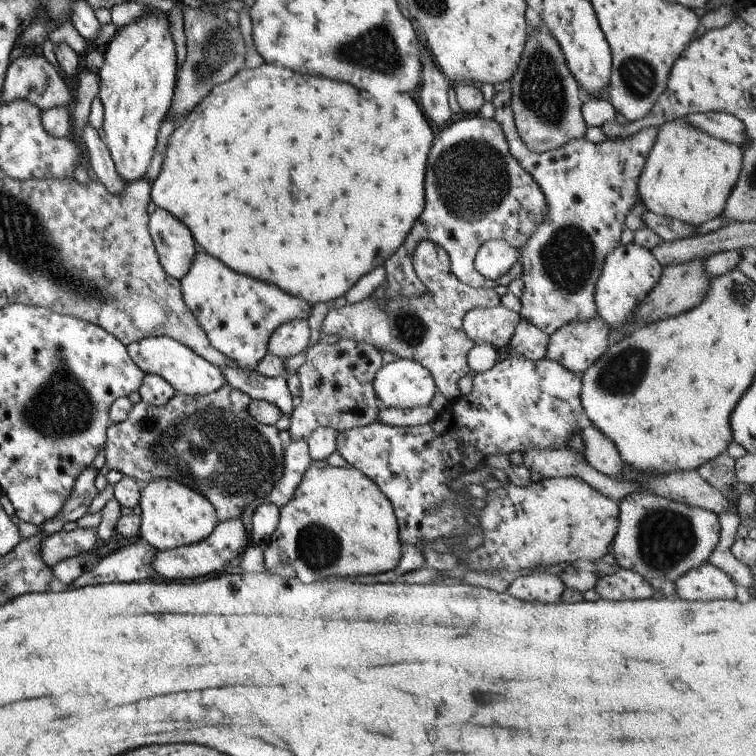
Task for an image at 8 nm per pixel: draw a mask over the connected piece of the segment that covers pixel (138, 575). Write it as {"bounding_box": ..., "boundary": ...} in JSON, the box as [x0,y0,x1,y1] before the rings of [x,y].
{"bounding_box":[71,537,159,588],"boundary":[[[138,537],[135,542],[114,550],[101,558],[91,570],[82,572],[71,588],[105,584],[105,582],[137,582],[153,578],[153,559],[159,552],[154,546]]]}

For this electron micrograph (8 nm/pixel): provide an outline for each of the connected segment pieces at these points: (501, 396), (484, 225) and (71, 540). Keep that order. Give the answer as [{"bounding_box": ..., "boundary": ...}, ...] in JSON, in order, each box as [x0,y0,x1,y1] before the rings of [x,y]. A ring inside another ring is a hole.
[{"bounding_box":[336,355,584,550],"boundary":[[[521,355],[511,356],[511,358],[503,358],[489,368],[489,370],[475,374],[472,378],[470,391],[466,395],[460,395],[443,410],[436,412],[435,418],[431,422],[426,422],[422,425],[408,427],[392,427],[383,423],[373,421],[371,424],[363,425],[362,427],[353,427],[344,431],[339,431],[336,434],[336,450],[339,456],[359,472],[362,472],[370,478],[385,495],[385,498],[391,503],[396,523],[398,526],[398,537],[401,542],[413,544],[419,550],[419,543],[426,542],[427,546],[433,546],[433,541],[437,538],[449,538],[452,536],[465,536],[476,531],[475,527],[469,525],[469,522],[463,515],[465,513],[472,514],[473,510],[469,506],[465,496],[452,491],[447,484],[452,478],[459,478],[463,473],[473,471],[480,468],[484,464],[484,460],[493,455],[507,455],[509,452],[523,453],[531,449],[565,449],[568,442],[572,439],[578,430],[577,416],[580,412],[584,412],[580,405],[580,380],[574,376],[571,371],[563,368],[558,362],[550,361],[543,357],[542,359],[532,361],[522,357]]]},{"bounding_box":[382,114,546,301],"boundary":[[[479,114],[458,115],[444,126],[434,128],[432,142],[425,166],[424,207],[417,220],[411,225],[401,246],[382,264],[386,277],[384,285],[385,301],[405,297],[406,299],[423,298],[429,295],[427,288],[416,276],[412,267],[412,252],[422,240],[428,240],[442,248],[448,256],[451,272],[463,284],[474,289],[504,290],[516,278],[520,278],[522,266],[519,261],[502,276],[495,280],[486,279],[475,270],[473,261],[479,247],[491,239],[506,242],[514,249],[520,249],[546,215],[546,200],[537,183],[525,172],[509,154],[508,144],[502,135],[500,126],[491,119],[484,119]]]},{"bounding_box":[38,529,96,566],"boundary":[[[76,529],[64,532],[57,531],[41,539],[38,555],[48,566],[61,562],[83,552],[89,552],[96,540],[96,531],[91,529]]]}]

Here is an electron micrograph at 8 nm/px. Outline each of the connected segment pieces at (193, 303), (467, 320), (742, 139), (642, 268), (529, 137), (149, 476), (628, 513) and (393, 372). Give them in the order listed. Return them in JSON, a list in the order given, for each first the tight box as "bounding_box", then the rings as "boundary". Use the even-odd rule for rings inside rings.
[{"bounding_box":[179,249,311,371],"boundary":[[[197,249],[187,274],[179,282],[183,302],[197,321],[203,334],[207,337],[208,343],[232,361],[239,369],[245,371],[256,370],[261,358],[268,353],[268,338],[279,325],[295,319],[307,320],[309,316],[311,304],[306,300],[283,292],[274,284],[236,273],[220,260],[213,258],[210,254],[200,249]]]},{"bounding_box":[462,304,520,349],"boundary":[[[500,304],[489,308],[472,308],[462,318],[464,333],[474,344],[489,343],[494,349],[503,348],[509,342],[510,336],[520,316],[508,311]]]},{"bounding_box":[681,111,749,147],"boundary":[[[707,111],[706,113],[691,113],[681,119],[719,140],[740,147],[749,143],[744,131],[744,124],[732,114],[721,111]]]},{"bounding_box":[594,241,662,330],"boundary":[[[633,241],[625,245],[619,243],[603,259],[600,275],[595,283],[594,303],[598,316],[611,330],[620,330],[627,321],[632,319],[635,307],[657,284],[661,273],[662,266],[654,259],[649,249]]]},{"bounding_box":[509,22,588,154],"boundary":[[[540,22],[536,32],[529,33],[520,59],[509,80],[510,107],[517,134],[527,150],[535,154],[552,151],[570,140],[584,138],[588,126],[580,108],[580,87],[566,67],[561,49]]]},{"bounding_box":[105,383,283,522],"boundary":[[[223,383],[216,391],[210,392],[205,396],[191,396],[175,394],[171,400],[163,406],[156,407],[147,404],[146,402],[139,401],[132,405],[127,413],[127,416],[118,423],[110,423],[106,428],[105,444],[105,466],[110,470],[117,470],[123,475],[133,476],[141,482],[149,482],[154,478],[168,478],[176,480],[178,483],[187,485],[189,488],[200,492],[213,506],[216,519],[221,522],[227,519],[241,518],[245,504],[249,504],[255,498],[265,496],[270,492],[271,487],[279,480],[283,468],[283,444],[277,437],[277,429],[275,425],[262,425],[257,423],[256,420],[249,416],[248,404],[250,403],[250,396],[243,391],[234,389],[229,383]]]},{"bounding_box":[611,492,718,581],"boundary":[[[634,492],[617,502],[618,527],[611,551],[621,569],[635,571],[644,579],[676,581],[689,569],[705,565],[718,541],[718,516],[709,509],[689,506],[651,492]]]},{"bounding_box":[372,359,437,410],"boundary":[[[397,359],[379,368],[372,387],[379,406],[407,410],[428,406],[437,390],[430,372],[413,359]]]}]

